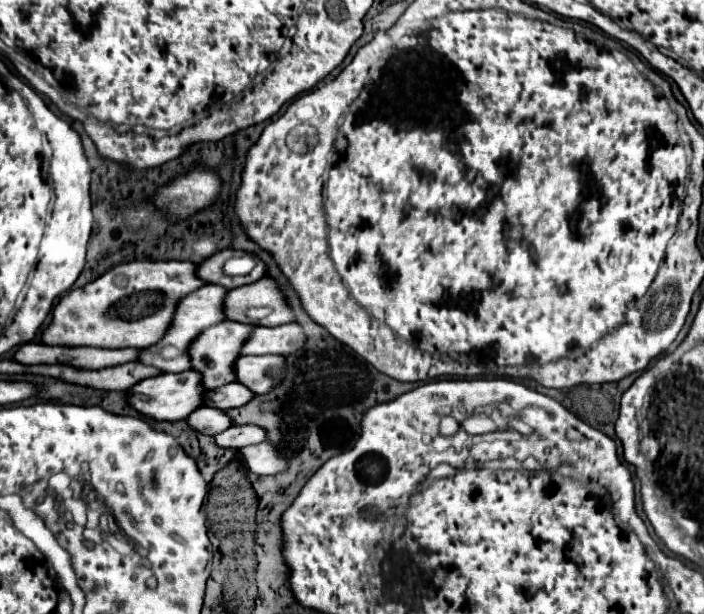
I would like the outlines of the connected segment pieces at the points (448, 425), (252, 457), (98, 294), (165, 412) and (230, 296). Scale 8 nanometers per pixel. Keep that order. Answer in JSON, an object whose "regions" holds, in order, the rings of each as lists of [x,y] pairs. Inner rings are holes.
{"regions":[[[[445,416],[441,419],[439,433],[445,436],[452,436],[459,430],[459,423],[452,416]]],[[[266,441],[240,447],[238,453],[244,459],[244,465],[250,473],[276,475],[278,471],[286,469],[286,459],[282,459],[282,455],[278,455],[278,449]]],[[[132,261],[116,265],[86,287],[68,291],[58,301],[52,311],[52,323],[42,331],[42,343],[104,349],[152,347],[162,339],[162,331],[166,331],[170,315],[174,315],[174,303],[194,291],[194,287],[206,285],[194,271],[196,265],[188,261]]],[[[182,371],[182,373],[170,373],[170,375],[156,375],[142,379],[134,387],[128,389],[126,401],[128,405],[138,411],[142,417],[154,419],[154,421],[182,421],[186,419],[194,409],[202,407],[202,383],[200,375],[196,371]]],[[[266,277],[266,279],[258,279],[258,281],[250,283],[250,285],[242,285],[242,287],[236,287],[236,289],[230,289],[230,291],[226,293],[226,297],[224,297],[224,303],[222,303],[222,309],[224,309],[224,319],[226,319],[226,321],[236,321],[236,323],[252,323],[252,325],[264,325],[264,327],[276,327],[276,325],[284,325],[284,323],[292,323],[292,321],[294,321],[294,313],[290,311],[290,307],[288,307],[288,305],[286,305],[286,301],[282,299],[282,293],[280,293],[280,289],[278,289],[276,281],[272,281],[272,279],[268,279],[268,277]],[[248,307],[270,307],[272,311],[270,311],[270,315],[268,315],[268,317],[264,317],[264,319],[260,319],[260,321],[254,321],[254,323],[252,323],[252,321],[250,321],[248,317],[246,317],[246,309],[248,309]]]]}

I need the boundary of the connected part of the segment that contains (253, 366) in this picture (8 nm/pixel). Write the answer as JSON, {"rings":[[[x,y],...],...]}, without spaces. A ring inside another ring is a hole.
{"rings":[[[262,355],[262,357],[238,357],[234,361],[234,377],[238,383],[248,387],[254,395],[264,395],[270,387],[278,385],[286,375],[286,365],[278,355]]]}

